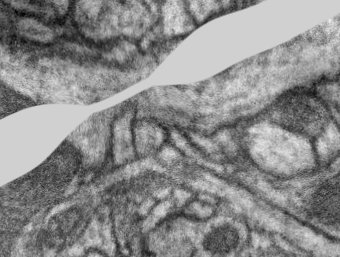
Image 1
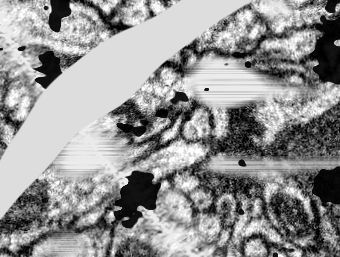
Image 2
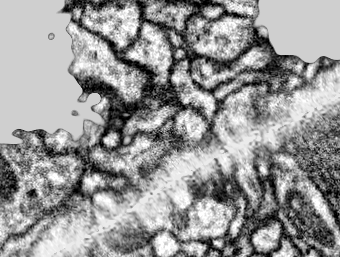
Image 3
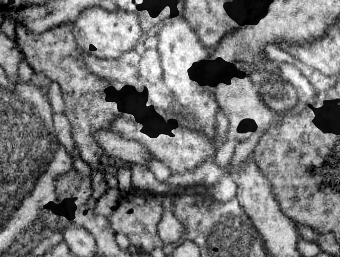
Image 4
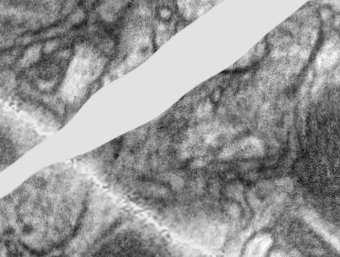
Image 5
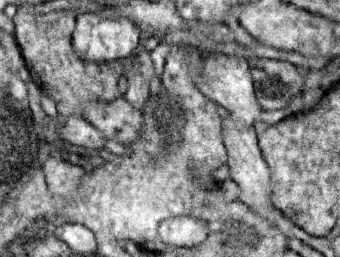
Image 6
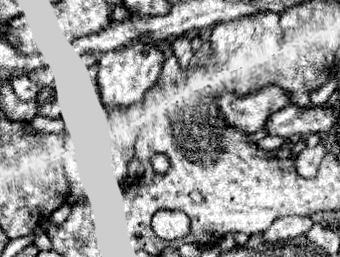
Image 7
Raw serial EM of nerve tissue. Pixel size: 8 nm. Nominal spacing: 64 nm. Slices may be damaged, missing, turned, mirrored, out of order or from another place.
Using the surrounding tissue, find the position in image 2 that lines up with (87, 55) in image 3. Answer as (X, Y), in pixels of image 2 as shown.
(76, 23)

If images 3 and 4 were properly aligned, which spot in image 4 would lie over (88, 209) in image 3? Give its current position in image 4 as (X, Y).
(243, 200)

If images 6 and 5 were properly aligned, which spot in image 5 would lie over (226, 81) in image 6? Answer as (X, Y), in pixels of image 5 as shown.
(93, 57)

